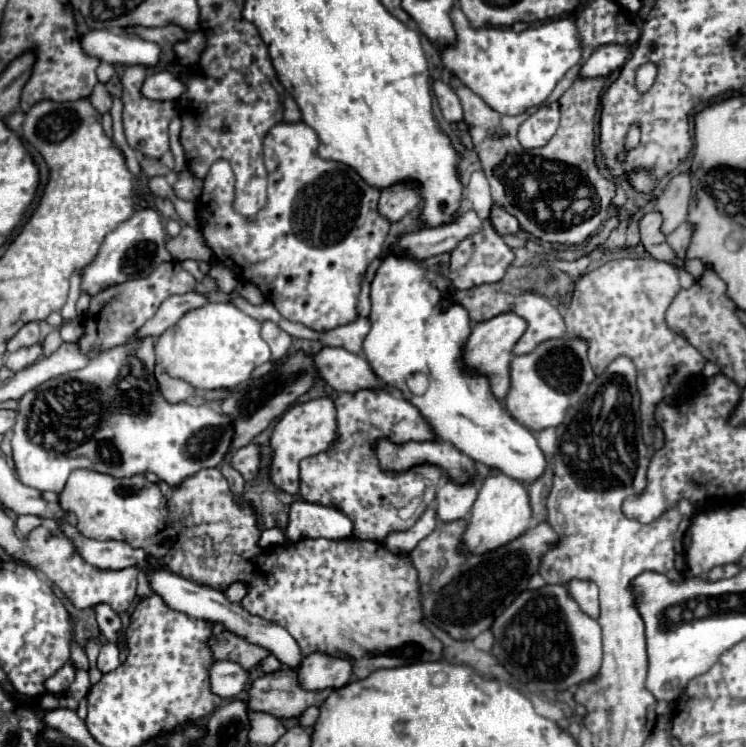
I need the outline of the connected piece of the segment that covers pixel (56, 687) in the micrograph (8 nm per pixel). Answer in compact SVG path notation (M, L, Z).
M67 662L63 668L59 668L47 682L45 682L45 688L51 692L51 694L61 694L65 692L71 682L75 678L75 666L71 662Z

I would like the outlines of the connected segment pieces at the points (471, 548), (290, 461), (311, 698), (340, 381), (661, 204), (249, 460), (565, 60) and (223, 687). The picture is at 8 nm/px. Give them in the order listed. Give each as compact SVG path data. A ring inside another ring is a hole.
M493 468L479 486L479 496L475 500L475 506L471 508L471 518L463 534L463 550L475 554L495 550L521 536L531 524L533 524L533 512L527 488L519 480L509 478L501 470Z
M317 398L303 404L295 404L289 408L281 420L277 422L271 434L271 448L273 448L273 462L271 462L271 480L277 488L297 494L299 492L299 462L303 458L315 456L327 450L333 440L337 438L337 424L335 424L335 406L331 398Z
M285 668L281 672L265 674L251 684L249 708L275 718L299 718L309 706L321 706L331 692L333 690L305 690L299 682L297 670Z
M323 348L315 354L315 366L321 378L337 392L379 390L383 382L377 378L369 362L343 348Z
M681 172L673 176L657 198L657 210L663 214L663 232L671 234L679 224L687 220L691 200L691 172Z
M251 442L243 448L239 448L231 458L231 466L245 480L255 480L259 476L259 468L261 468L261 446Z
M461 8L451 10L451 20L457 30L457 44L441 52L443 66L499 114L515 116L541 106L583 54L575 16L551 20L523 32L513 32L511 28L473 28Z
M215 662L211 668L213 692L225 700L235 698L251 684L251 674L237 662Z

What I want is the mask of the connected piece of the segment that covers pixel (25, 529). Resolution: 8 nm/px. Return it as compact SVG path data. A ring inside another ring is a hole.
M25 514L25 516L17 516L17 522L15 522L15 526L17 526L17 530L21 532L21 534L29 534L33 528L37 528L39 524L43 524L43 518L35 518L35 516L31 516L31 514Z

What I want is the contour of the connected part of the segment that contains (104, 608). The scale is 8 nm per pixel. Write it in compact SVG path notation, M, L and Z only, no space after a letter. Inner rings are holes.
M105 602L93 606L93 610L95 610L95 616L97 616L99 630L105 634L105 638L109 642L117 642L117 638L121 634L121 620L119 620L119 616Z

